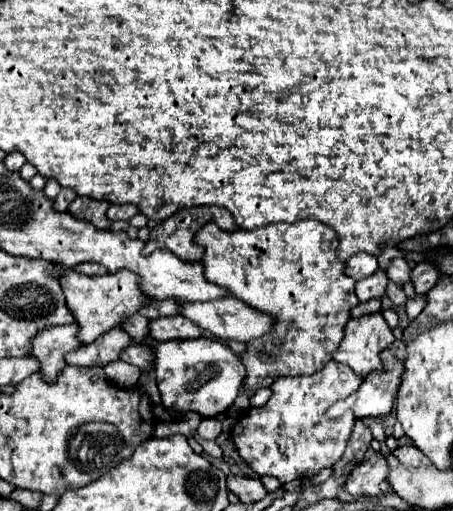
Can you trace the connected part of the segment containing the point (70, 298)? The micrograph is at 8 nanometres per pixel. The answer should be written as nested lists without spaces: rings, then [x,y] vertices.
[[[69,268],[59,274],[59,282],[61,282],[61,290],[65,294],[69,312],[73,314],[73,318],[79,326],[77,338],[83,344],[89,344],[103,332],[109,332],[111,328],[121,326],[123,318],[139,312],[139,308],[145,306],[145,302],[147,302],[147,296],[141,294],[141,288],[137,286],[137,276],[129,270],[119,270],[115,274],[105,274],[105,276],[85,276],[85,274],[79,274],[73,268]]]

